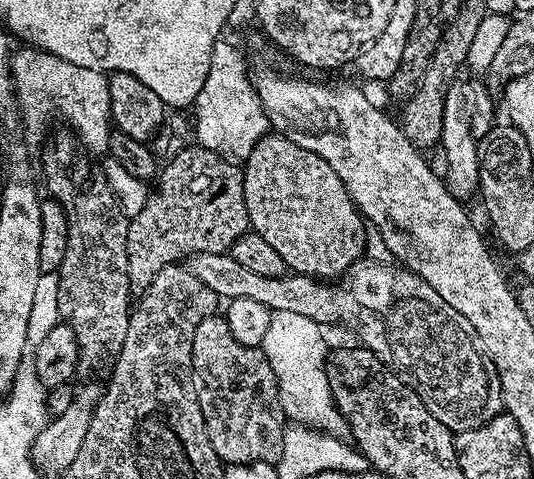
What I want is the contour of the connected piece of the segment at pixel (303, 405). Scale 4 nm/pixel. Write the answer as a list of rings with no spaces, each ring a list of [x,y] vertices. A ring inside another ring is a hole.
[[[275,312],[272,322],[268,322],[268,334],[264,334],[261,350],[272,366],[272,374],[276,374],[278,407],[281,408],[283,417],[311,430],[342,438],[347,435],[348,429],[328,386],[328,347],[326,348],[322,332],[323,329],[312,318],[301,314]]]

